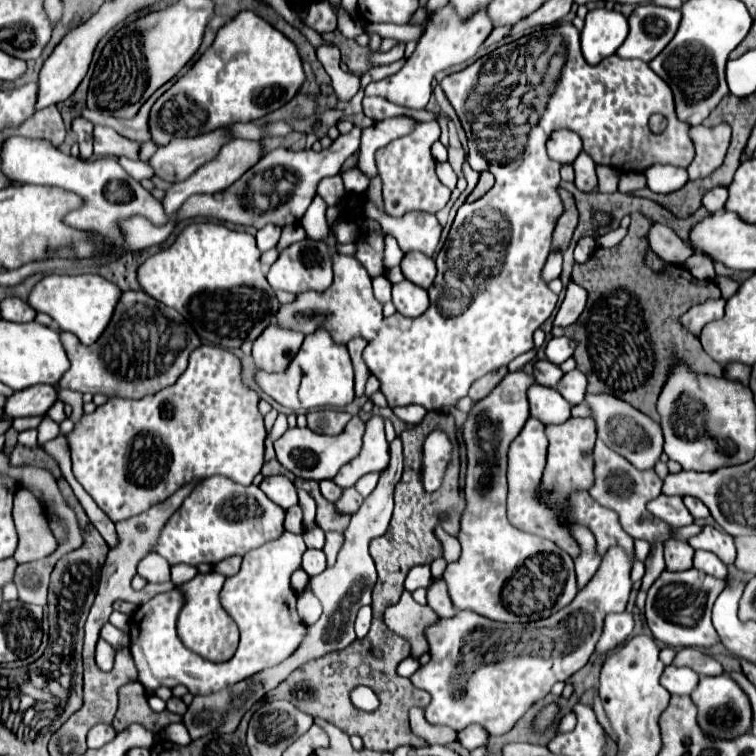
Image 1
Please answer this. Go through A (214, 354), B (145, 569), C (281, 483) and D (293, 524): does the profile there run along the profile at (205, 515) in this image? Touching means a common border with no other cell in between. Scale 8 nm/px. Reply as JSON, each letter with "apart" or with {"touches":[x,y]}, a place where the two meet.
{"A":{"touches":[226,477]},"B":{"touches":[163,557]},"C":{"touches":[270,499]},"D":{"touches":[283,520]}}

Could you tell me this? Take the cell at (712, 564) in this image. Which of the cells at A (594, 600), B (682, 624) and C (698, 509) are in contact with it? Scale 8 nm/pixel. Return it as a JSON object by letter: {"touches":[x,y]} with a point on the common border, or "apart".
{"A":"apart","B":{"touches":[709,574]},"C":"apart"}

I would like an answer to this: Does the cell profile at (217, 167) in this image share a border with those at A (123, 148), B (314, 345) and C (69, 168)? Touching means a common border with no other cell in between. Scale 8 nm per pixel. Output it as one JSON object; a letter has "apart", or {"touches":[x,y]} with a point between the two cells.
{"A":"apart","B":"apart","C":{"touches":[165,210]}}

